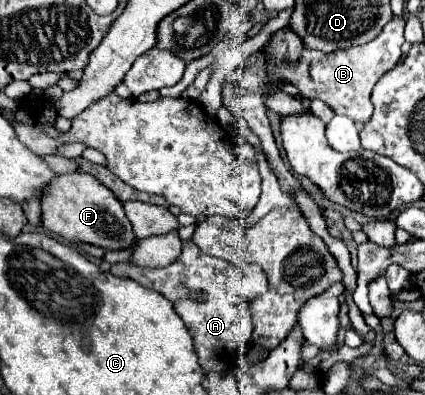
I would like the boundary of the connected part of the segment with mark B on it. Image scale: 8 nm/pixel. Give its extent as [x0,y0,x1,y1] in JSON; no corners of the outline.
[264,17,404,130]

